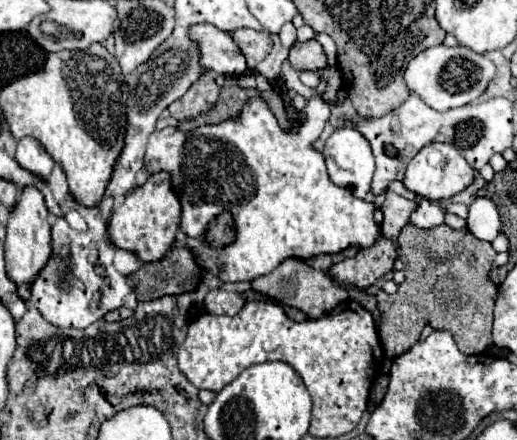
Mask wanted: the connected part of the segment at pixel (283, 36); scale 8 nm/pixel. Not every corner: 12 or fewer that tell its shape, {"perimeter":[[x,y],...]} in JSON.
{"perimeter":[[286,22],[280,30],[280,42],[290,48],[296,42],[296,28]]}

